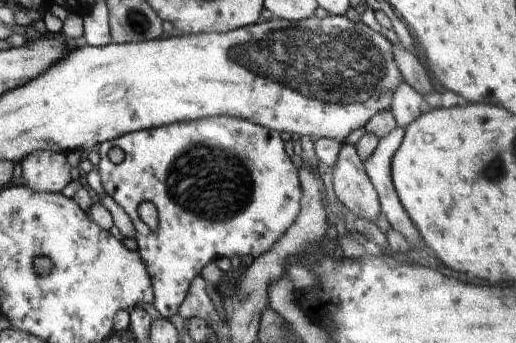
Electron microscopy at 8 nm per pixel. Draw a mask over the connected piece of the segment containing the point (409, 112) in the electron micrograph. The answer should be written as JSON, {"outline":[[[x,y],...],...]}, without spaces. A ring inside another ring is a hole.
{"outline":[[[404,82],[402,86],[398,86],[389,110],[394,115],[397,126],[406,128],[414,122],[422,114],[420,112],[422,102],[424,102],[423,96],[418,94],[412,86],[408,86],[408,83]]]}

